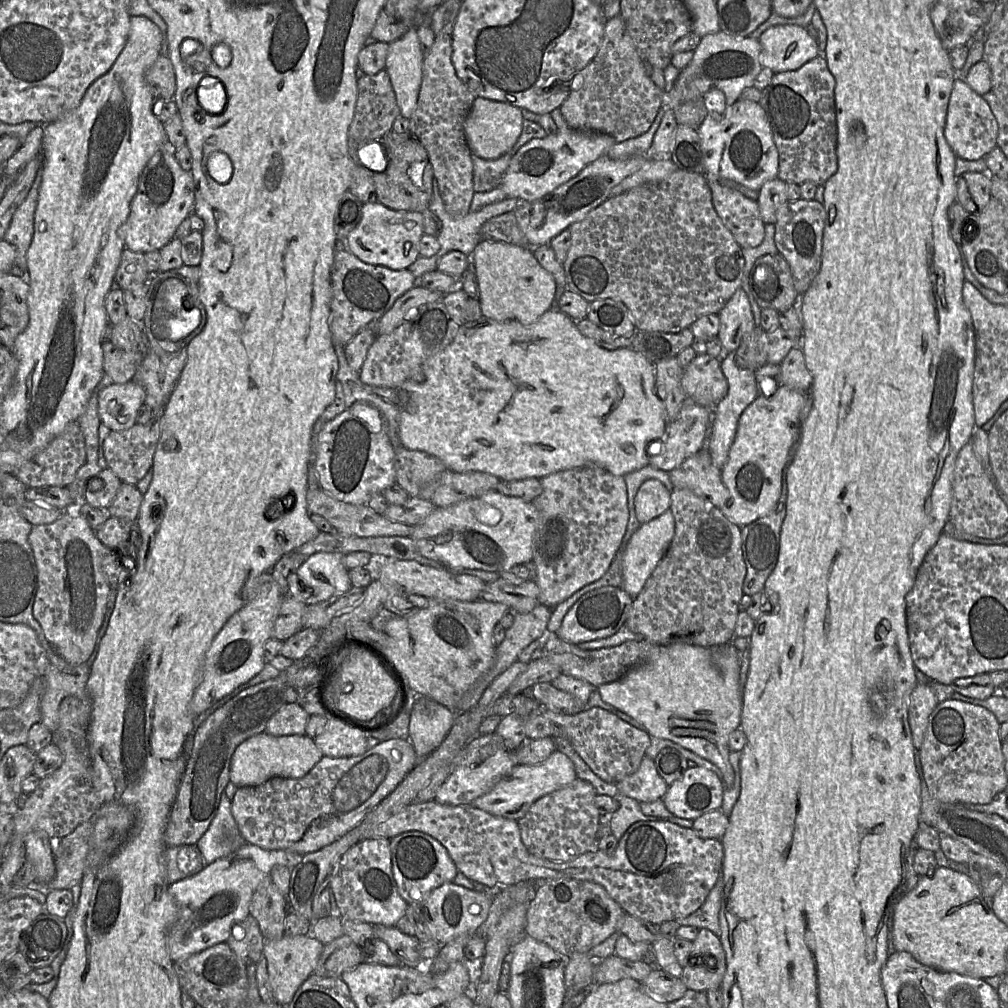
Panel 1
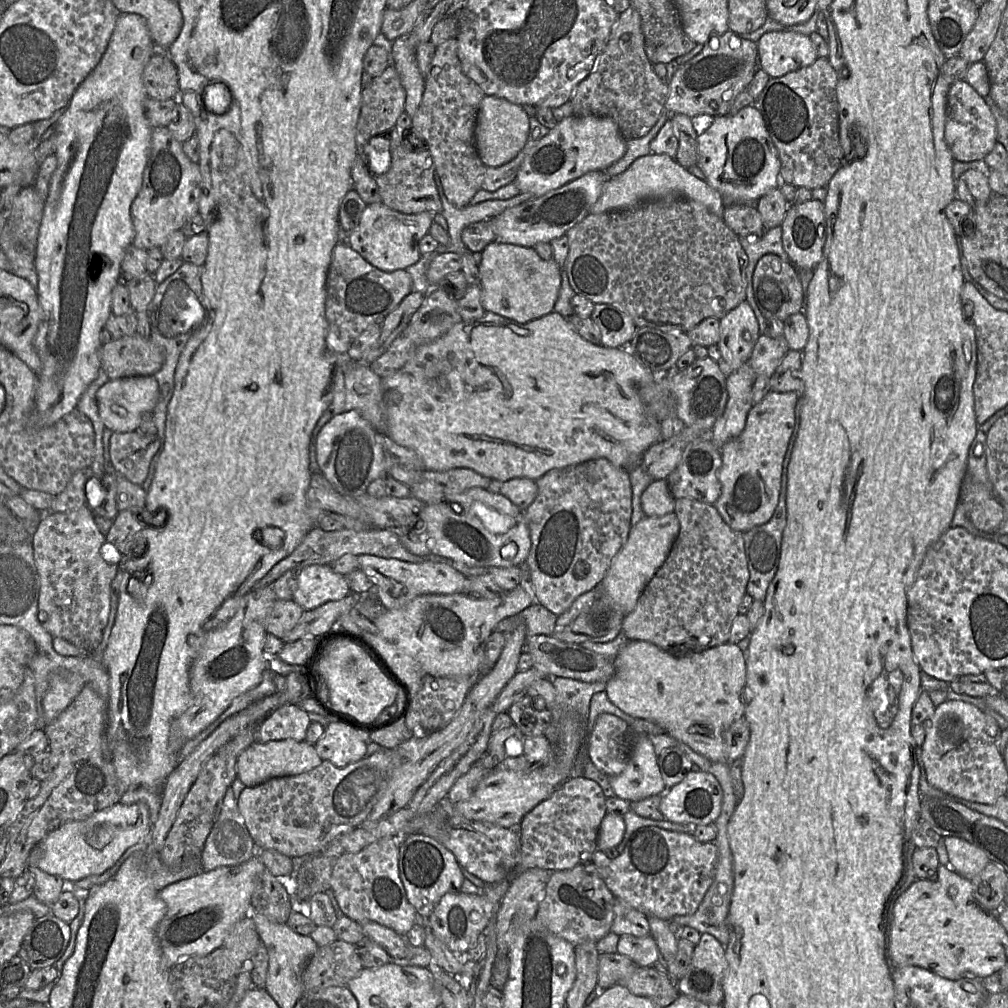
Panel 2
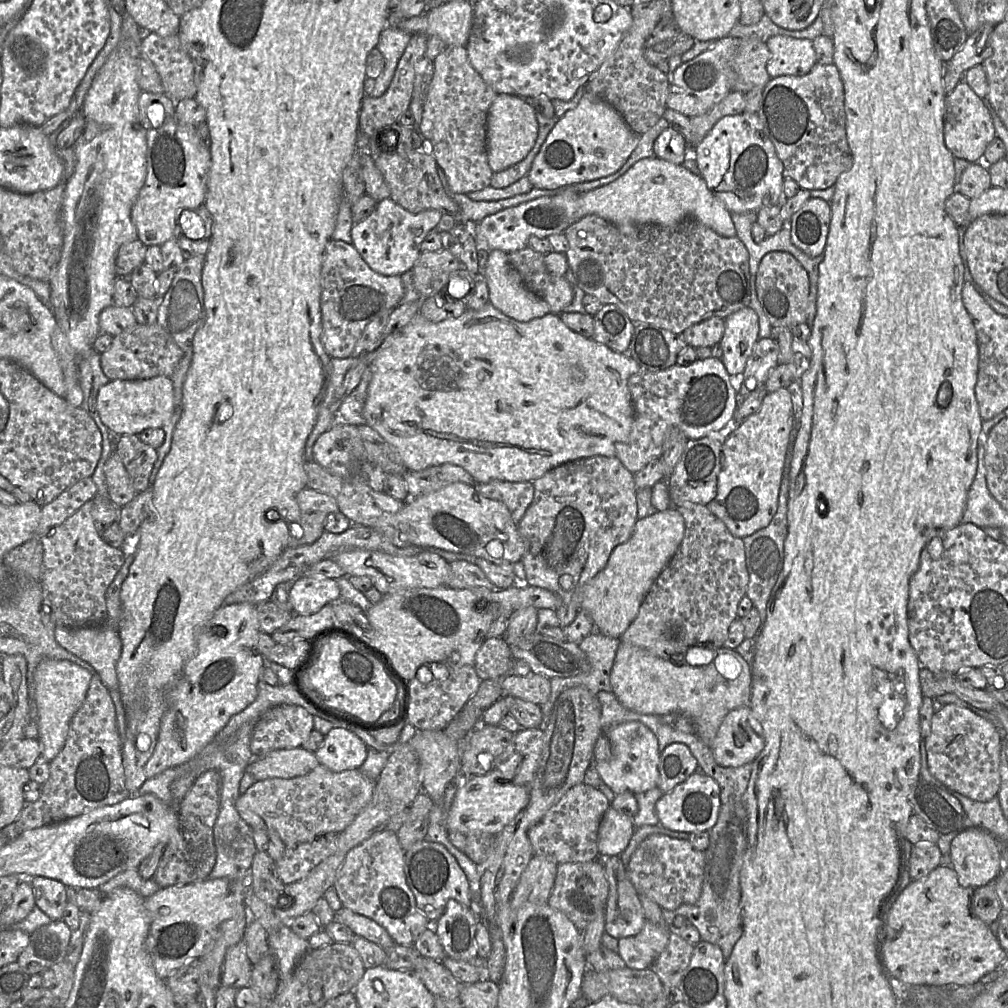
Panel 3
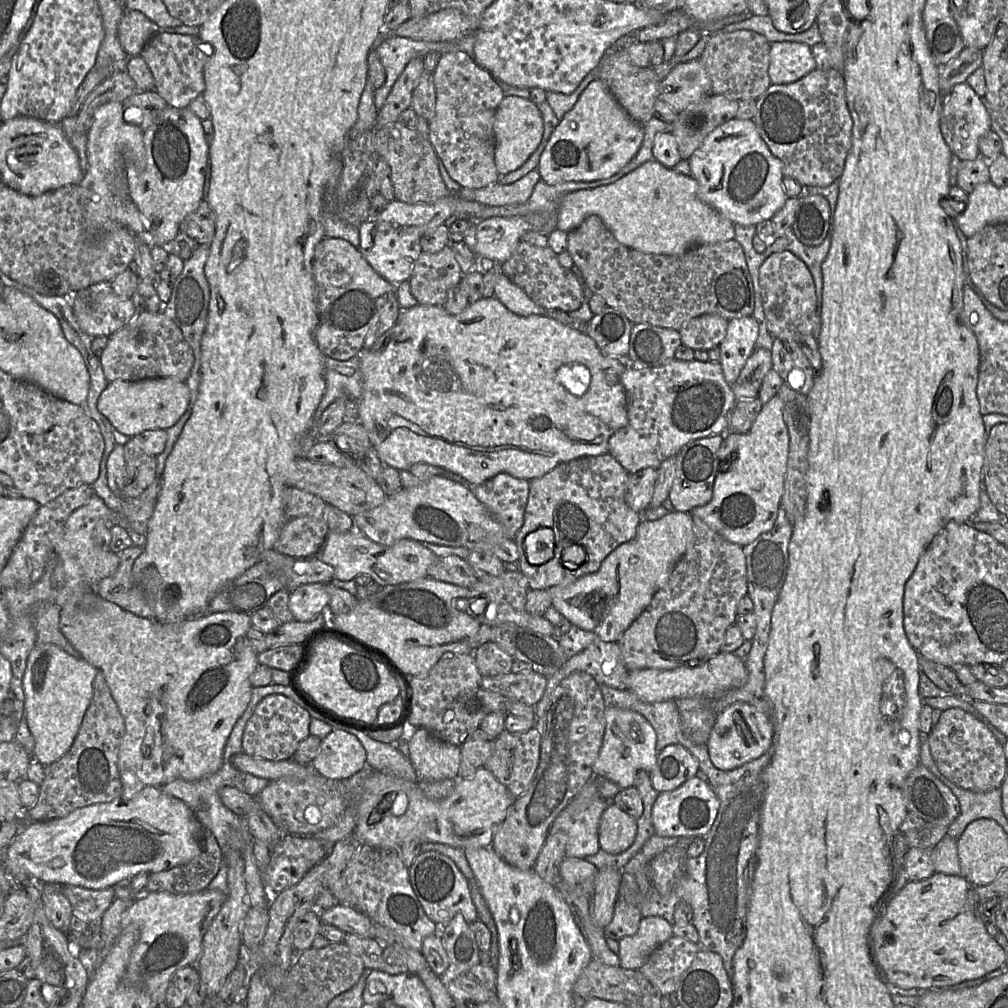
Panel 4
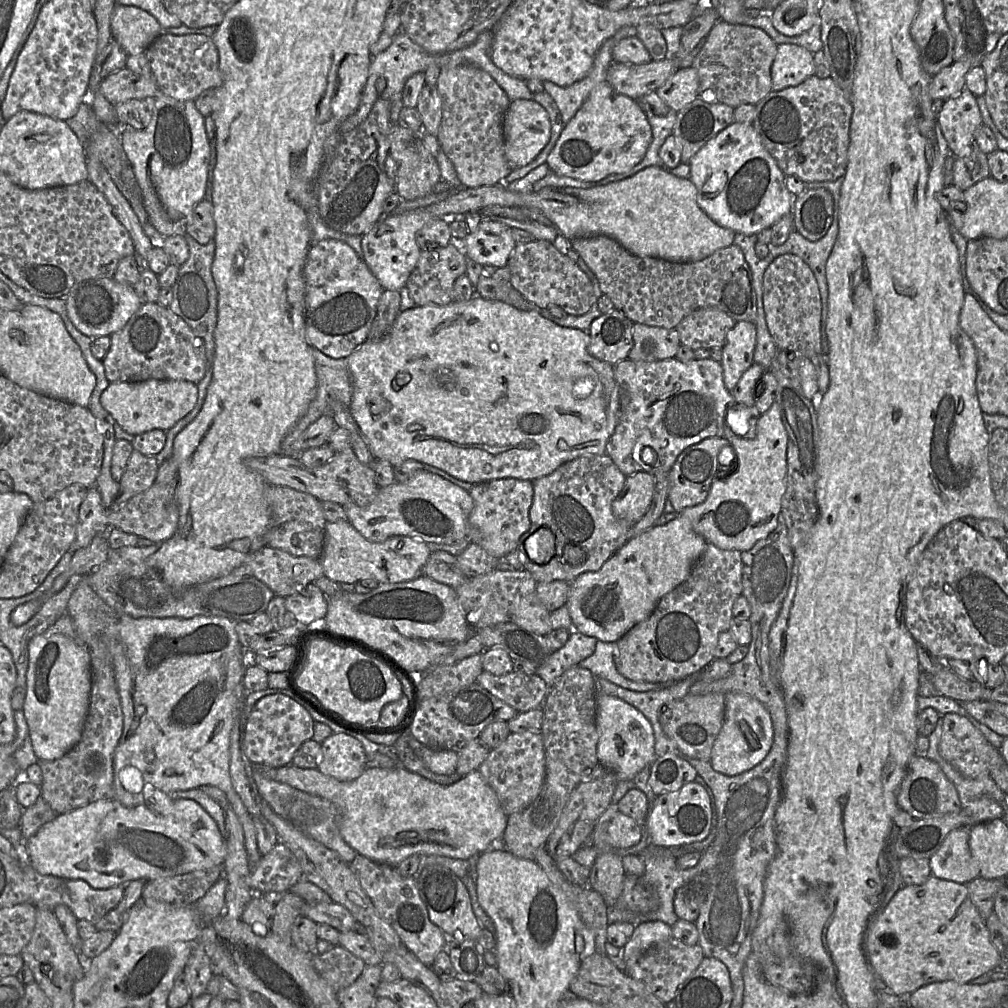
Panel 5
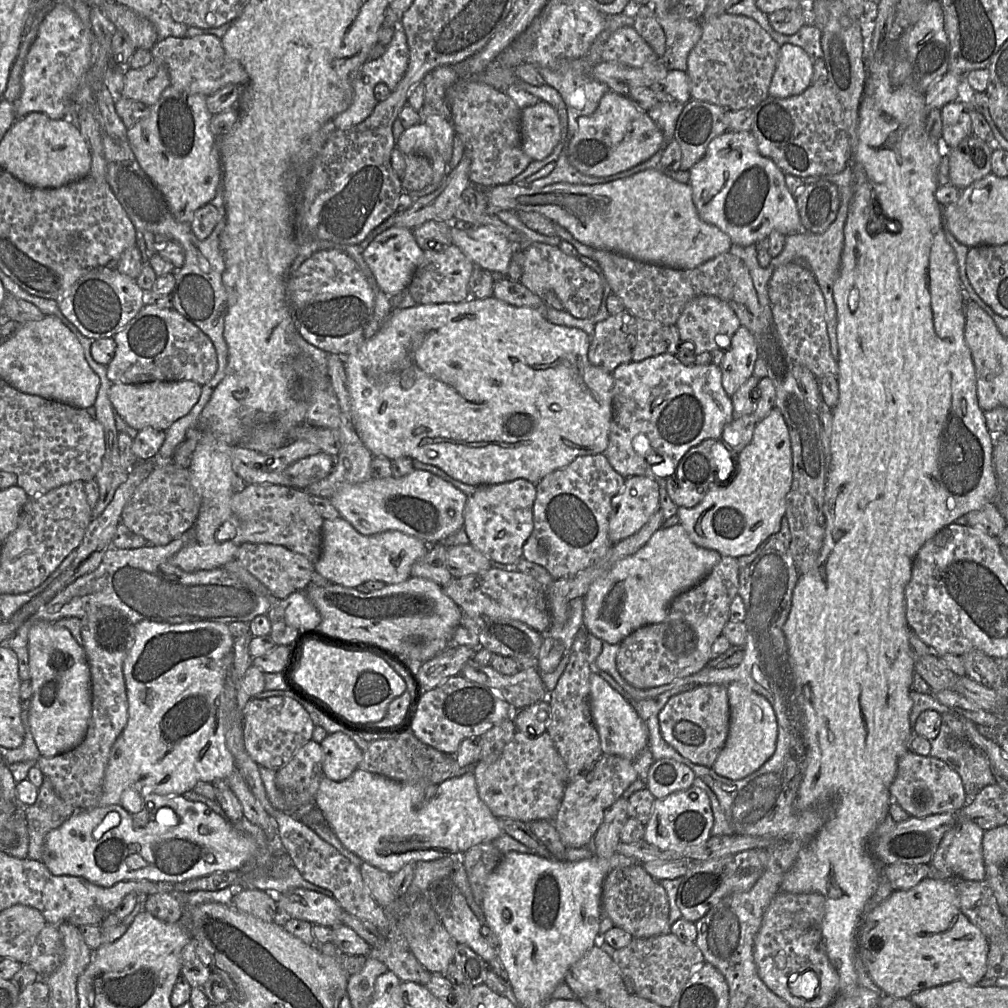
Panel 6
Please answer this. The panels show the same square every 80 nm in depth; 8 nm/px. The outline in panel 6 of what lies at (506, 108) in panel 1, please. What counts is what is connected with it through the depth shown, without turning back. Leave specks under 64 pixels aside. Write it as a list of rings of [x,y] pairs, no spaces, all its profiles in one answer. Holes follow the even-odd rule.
[[[539,101],[521,110],[521,138],[524,152],[533,160],[552,153],[561,140],[561,122],[555,108]]]

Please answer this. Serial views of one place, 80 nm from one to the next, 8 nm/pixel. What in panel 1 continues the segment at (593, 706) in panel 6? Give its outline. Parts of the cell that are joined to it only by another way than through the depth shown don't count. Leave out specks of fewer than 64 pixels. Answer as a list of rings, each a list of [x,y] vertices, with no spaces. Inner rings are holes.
[[[647,756],[643,757],[638,769],[617,782],[616,787],[620,794],[639,803],[662,800],[668,789],[668,785],[657,772],[654,760]]]

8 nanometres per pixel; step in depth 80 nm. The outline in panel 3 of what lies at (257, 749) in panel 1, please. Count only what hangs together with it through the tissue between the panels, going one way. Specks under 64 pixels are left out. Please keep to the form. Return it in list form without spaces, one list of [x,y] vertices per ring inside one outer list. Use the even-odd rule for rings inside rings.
[[[302,747],[292,749],[274,750],[266,755],[260,757],[254,757],[251,762],[246,766],[246,773],[251,774],[256,781],[263,781],[268,778],[293,778],[302,776],[316,767],[318,767],[319,761],[316,758],[315,753],[310,752]]]

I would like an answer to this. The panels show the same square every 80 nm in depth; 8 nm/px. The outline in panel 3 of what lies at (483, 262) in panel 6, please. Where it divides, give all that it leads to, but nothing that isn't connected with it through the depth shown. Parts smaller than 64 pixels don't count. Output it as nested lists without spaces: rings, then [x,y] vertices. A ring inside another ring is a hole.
[[[566,188],[552,195],[543,196],[520,205],[501,210],[485,217],[477,223],[475,244],[478,250],[502,250],[512,253],[528,246],[530,237],[548,238],[550,235],[563,233],[573,222],[576,201],[581,193]]]

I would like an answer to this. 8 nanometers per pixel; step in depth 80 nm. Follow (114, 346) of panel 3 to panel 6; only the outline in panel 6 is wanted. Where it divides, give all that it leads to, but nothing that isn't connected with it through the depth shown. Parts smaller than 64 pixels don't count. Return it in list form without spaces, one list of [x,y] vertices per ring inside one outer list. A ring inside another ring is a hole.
[[[147,302],[113,338],[115,355],[106,366],[113,384],[193,381],[202,387],[218,368],[216,350],[209,337],[174,309],[160,309],[154,302]]]

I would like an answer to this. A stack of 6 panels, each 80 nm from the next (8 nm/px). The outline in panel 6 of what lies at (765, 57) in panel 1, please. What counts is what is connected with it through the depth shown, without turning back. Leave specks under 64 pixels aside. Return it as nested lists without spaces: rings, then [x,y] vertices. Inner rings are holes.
[[[780,46],[775,72],[768,90],[775,98],[788,98],[803,93],[811,84],[814,62],[801,47]]]

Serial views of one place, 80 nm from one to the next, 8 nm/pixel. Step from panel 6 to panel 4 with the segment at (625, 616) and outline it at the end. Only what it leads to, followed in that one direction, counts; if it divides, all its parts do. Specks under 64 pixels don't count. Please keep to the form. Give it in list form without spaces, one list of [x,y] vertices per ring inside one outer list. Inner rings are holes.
[[[674,510],[658,520],[641,520],[635,537],[613,550],[598,571],[567,586],[549,588],[552,607],[573,626],[591,631],[605,642],[618,642],[649,606],[655,593],[666,584],[674,565],[689,549],[693,539],[690,512]]]

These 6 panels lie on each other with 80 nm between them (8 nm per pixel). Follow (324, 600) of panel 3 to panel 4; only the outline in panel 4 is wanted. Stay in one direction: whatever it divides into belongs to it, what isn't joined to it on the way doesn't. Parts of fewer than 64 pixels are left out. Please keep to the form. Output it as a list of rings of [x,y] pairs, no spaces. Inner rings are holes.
[[[305,584],[291,591],[289,609],[294,620],[310,622],[317,616],[328,613],[329,602],[326,584]]]

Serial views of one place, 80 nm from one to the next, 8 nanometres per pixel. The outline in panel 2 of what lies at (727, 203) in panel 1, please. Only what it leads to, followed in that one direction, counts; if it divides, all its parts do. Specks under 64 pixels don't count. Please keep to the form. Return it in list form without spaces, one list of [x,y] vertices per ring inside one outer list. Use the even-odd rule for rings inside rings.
[[[728,204],[724,208],[722,219],[738,236],[762,236],[765,232],[761,215],[753,204]]]

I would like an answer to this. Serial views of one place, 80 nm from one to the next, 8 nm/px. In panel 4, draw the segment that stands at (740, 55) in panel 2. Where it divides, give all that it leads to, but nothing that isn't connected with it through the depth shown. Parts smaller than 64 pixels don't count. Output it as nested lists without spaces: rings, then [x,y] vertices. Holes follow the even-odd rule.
[[[700,59],[679,63],[660,84],[659,98],[679,113],[711,94],[711,80]]]

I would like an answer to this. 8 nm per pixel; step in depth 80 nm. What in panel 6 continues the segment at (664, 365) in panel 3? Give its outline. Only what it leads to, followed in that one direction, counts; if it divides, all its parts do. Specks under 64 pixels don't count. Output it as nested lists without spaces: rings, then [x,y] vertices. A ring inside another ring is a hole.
[[[636,318],[635,323],[636,341],[632,353],[633,361],[642,361],[661,354],[676,355],[681,340],[675,324],[668,325],[641,318]]]

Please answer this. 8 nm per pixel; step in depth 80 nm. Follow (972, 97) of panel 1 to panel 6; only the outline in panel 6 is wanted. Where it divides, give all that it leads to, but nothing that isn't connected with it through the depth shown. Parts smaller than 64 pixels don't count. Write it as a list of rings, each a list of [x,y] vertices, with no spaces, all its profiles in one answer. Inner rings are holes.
[[[956,100],[945,104],[941,108],[941,143],[945,148],[956,147],[964,138],[971,134],[971,107],[973,107],[973,103],[964,103]]]

